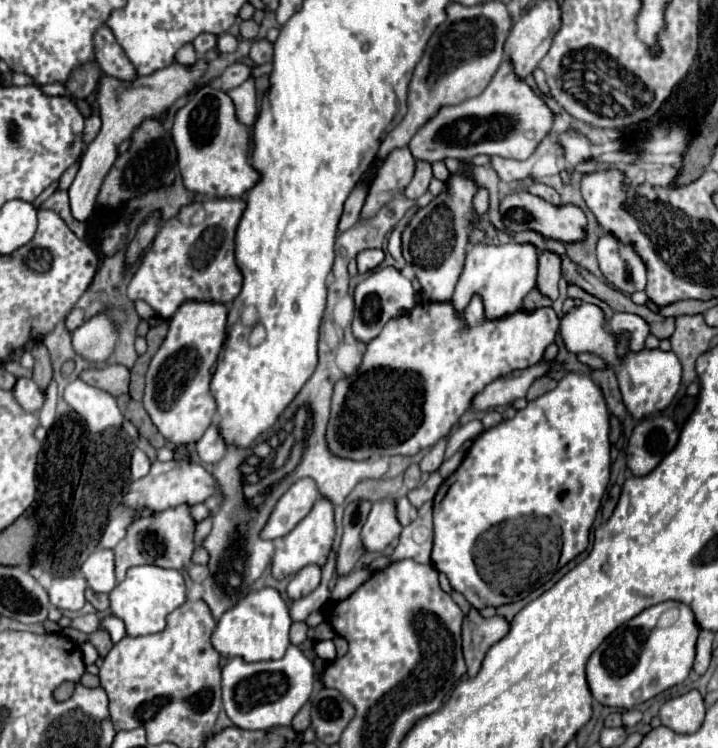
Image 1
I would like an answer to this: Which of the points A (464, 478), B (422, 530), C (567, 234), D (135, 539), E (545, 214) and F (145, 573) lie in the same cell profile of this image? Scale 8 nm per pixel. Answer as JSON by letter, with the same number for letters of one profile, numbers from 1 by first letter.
{"A":1,"B":2,"C":3,"D":4,"E":3,"F":5}

